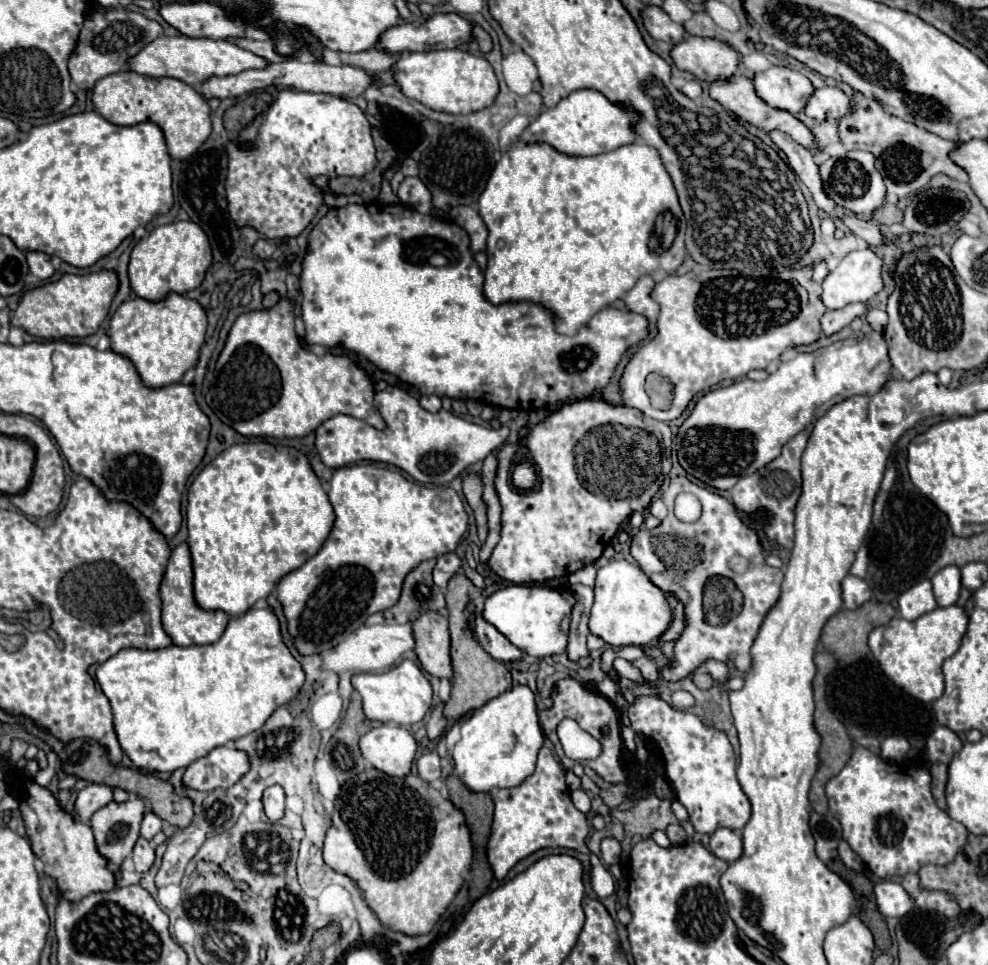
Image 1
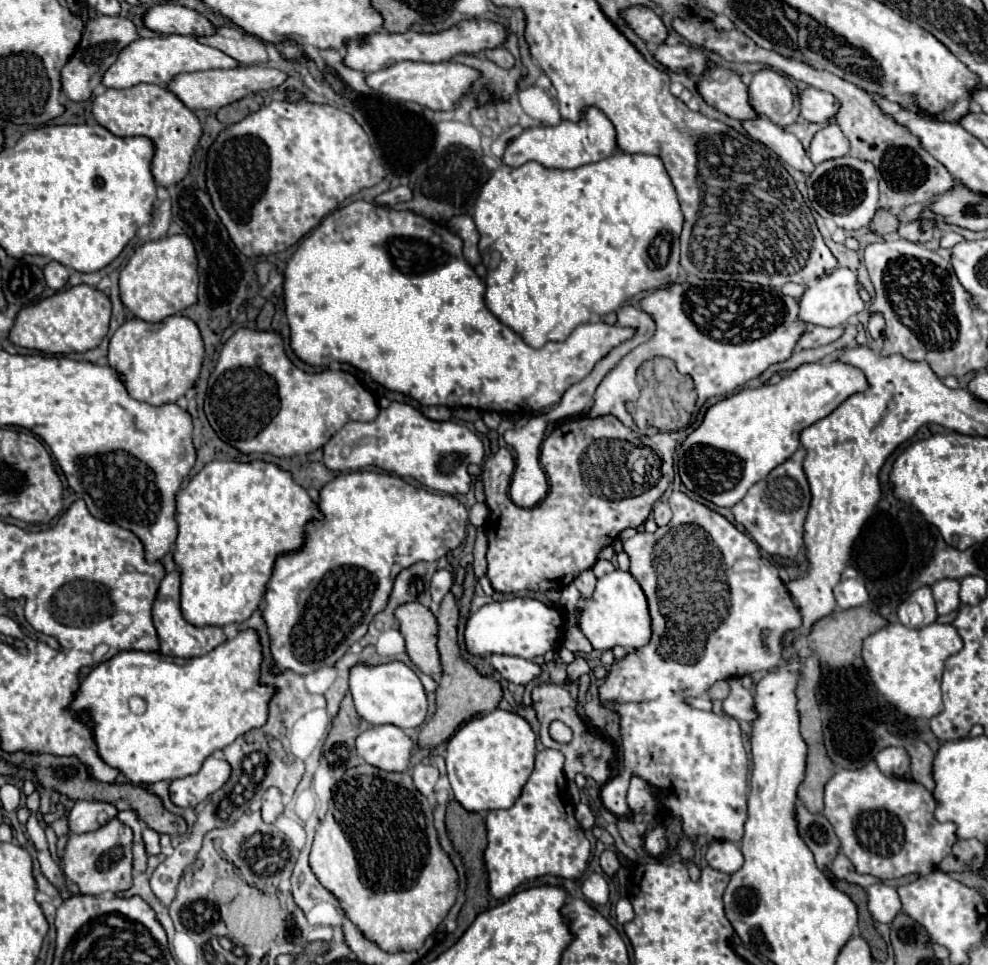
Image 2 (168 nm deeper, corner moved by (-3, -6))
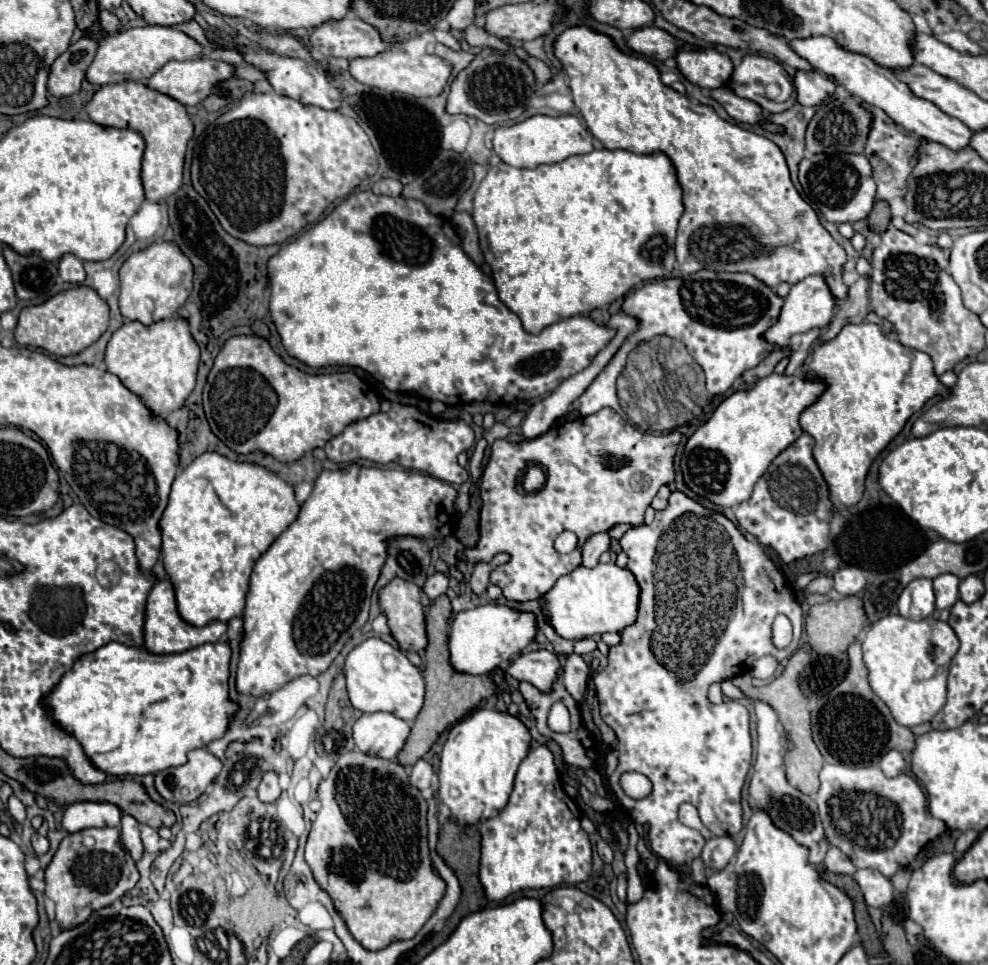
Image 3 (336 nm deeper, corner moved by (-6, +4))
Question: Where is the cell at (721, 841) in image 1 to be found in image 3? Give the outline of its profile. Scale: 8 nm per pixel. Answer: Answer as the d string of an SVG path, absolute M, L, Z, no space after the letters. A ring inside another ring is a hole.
M714 836L702 848L702 862L712 870L722 870L736 854L736 844L730 836Z

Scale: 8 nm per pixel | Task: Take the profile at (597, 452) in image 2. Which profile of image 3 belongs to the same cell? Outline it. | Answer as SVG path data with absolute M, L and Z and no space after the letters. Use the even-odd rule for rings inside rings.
M602 408L592 416L558 424L546 434L532 440L524 440L520 444L496 440L492 444L492 454L480 482L482 508L480 508L478 542L474 548L464 548L462 552L458 552L456 558L474 566L478 562L490 562L492 556L496 556L498 552L508 552L512 556L510 562L490 572L490 584L498 586L504 592L506 600L512 602L538 600L556 584L560 576L570 574L574 568L582 564L580 548L592 534L608 532L616 524L630 526L644 524L644 512L650 506L652 498L656 496L658 488L662 484L674 482L674 454L678 442L680 434L676 430L668 434L642 432L640 428L628 424L612 408ZM604 442L616 442L618 452L602 452ZM530 462L546 470L546 482L538 492L520 490L520 477ZM564 530L570 530L578 536L578 546L570 554L558 554L554 550L554 538Z

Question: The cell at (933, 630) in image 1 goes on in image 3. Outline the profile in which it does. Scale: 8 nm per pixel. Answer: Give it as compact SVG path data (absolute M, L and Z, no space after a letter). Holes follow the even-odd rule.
M898 614L884 616L864 632L862 654L870 688L890 708L898 724L912 728L930 722L940 712L946 704L946 678L958 644L950 624L934 618L908 620Z

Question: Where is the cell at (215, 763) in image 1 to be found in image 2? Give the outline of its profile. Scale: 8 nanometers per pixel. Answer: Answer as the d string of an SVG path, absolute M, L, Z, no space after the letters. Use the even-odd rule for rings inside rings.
M209 756L197 774L171 782L169 788L171 800L181 808L197 806L207 796L217 792L223 784L227 784L229 778L231 778L231 764L227 760L217 760Z

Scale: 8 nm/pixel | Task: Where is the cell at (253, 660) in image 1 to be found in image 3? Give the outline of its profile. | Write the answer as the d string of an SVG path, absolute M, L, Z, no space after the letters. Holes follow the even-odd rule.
M108 642L102 648L98 648L92 654L84 654L74 668L64 674L60 678L60 682L46 694L42 696L42 708L48 710L48 716L54 720L54 724L64 730L66 734L74 736L86 758L92 762L94 768L110 774L110 776L144 776L144 774L156 774L160 770L172 768L172 766L182 766L186 764L186 754L194 748L202 748L206 744L210 744L212 740L222 738L222 732L226 732L226 724L230 722L232 714L236 712L236 704L228 700L228 674L230 674L230 646L228 642L216 642L216 644L202 644L198 648L180 652L180 654L166 654L166 656L158 656L158 654L150 654L144 648L132 648L132 646L124 646L120 642Z

